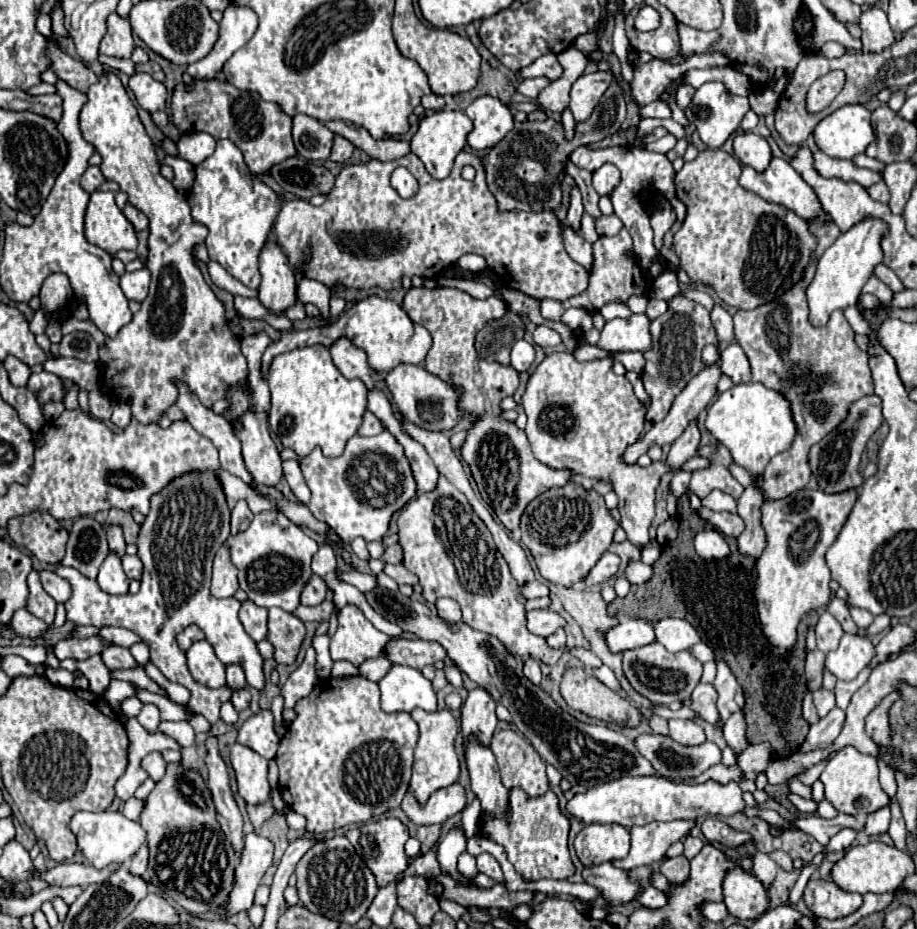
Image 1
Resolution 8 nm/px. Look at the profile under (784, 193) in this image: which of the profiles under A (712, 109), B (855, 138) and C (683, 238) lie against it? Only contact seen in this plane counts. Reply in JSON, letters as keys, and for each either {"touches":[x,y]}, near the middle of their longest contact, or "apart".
{"A":"apart","B":"apart","C":{"touches":[766,199]}}

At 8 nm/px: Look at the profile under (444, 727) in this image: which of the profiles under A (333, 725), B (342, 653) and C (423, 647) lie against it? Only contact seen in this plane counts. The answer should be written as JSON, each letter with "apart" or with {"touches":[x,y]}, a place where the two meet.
{"A":{"touches":[413,749]},"B":"apart","C":"apart"}

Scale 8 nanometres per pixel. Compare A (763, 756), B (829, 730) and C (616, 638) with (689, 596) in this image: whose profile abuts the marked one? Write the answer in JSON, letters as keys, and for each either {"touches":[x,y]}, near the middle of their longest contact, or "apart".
{"A":{"touches":[764,741]},"B":{"touches":[805,738]},"C":{"touches":[637,617]}}

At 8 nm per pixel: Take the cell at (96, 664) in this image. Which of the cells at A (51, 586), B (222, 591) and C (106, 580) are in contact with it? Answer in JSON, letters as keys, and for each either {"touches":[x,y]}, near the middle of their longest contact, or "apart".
{"A":"apart","B":"apart","C":"apart"}

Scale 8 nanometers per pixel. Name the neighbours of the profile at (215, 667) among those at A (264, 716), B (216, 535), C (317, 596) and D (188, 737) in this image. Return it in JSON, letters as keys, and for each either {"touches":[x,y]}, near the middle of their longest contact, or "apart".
{"A":"apart","B":{"touches":[198,682]},"C":"apart","D":"apart"}

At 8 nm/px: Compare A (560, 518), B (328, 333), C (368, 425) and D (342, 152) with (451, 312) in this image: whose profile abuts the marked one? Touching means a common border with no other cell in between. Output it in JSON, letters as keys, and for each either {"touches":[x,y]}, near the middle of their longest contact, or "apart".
{"A":{"touches":[536,497]},"B":{"touches":[422,327]},"C":"apart","D":"apart"}

